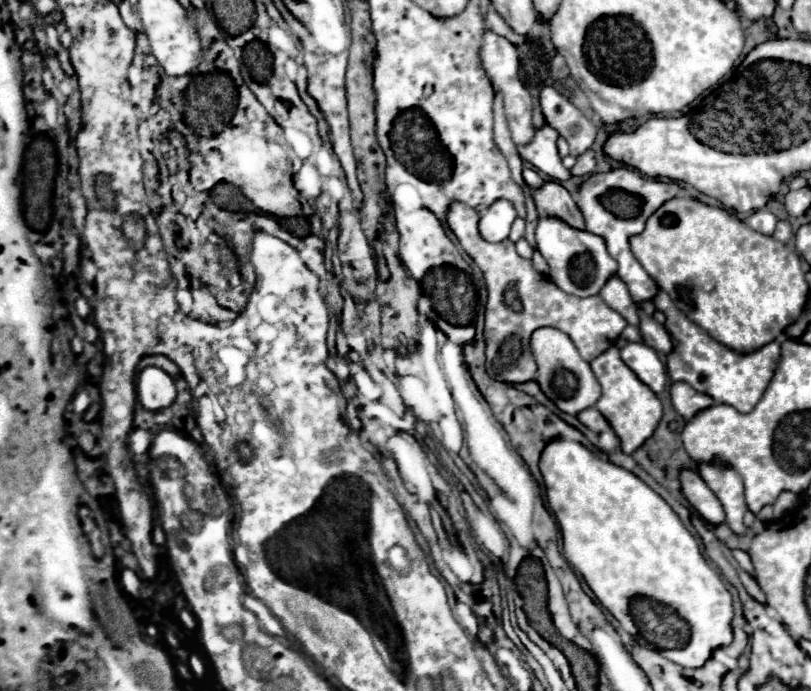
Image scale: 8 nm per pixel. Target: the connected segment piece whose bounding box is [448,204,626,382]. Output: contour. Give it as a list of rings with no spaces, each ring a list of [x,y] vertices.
[[[454,204],[450,208],[450,228],[458,236],[462,248],[472,256],[478,268],[484,272],[488,288],[486,304],[486,370],[490,376],[502,382],[528,382],[536,376],[536,362],[530,350],[530,336],[534,330],[552,326],[566,332],[576,344],[580,356],[586,362],[598,358],[608,350],[626,328],[626,320],[614,312],[600,296],[578,298],[562,292],[552,280],[538,274],[532,266],[532,260],[526,260],[516,254],[516,248],[510,240],[498,244],[486,242],[478,232],[480,214],[466,204]]]

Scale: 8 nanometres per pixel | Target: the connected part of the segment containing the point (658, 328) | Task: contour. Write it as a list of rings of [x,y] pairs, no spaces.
[[[640,312],[640,320],[642,320],[642,324],[638,328],[644,336],[644,342],[650,344],[650,348],[654,348],[662,358],[666,358],[674,350],[672,338],[666,332],[666,328],[662,324],[658,324],[656,320],[652,320],[650,316],[646,316],[644,312]]]

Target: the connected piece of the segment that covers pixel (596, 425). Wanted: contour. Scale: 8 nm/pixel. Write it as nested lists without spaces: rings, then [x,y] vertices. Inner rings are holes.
[[[586,408],[578,414],[578,420],[588,426],[592,432],[604,432],[610,430],[610,424],[606,422],[606,418],[596,410],[596,408]]]

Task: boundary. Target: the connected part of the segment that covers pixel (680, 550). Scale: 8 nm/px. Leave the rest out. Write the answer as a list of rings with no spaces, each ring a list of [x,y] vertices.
[[[552,440],[546,444],[540,456],[540,472],[546,482],[548,506],[554,510],[562,530],[566,560],[584,576],[600,604],[614,614],[626,632],[636,638],[640,630],[640,634],[656,648],[678,648],[658,652],[684,668],[702,668],[712,658],[714,650],[732,644],[732,594],[724,586],[720,574],[704,560],[696,538],[684,528],[678,514],[646,482],[572,440]]]

